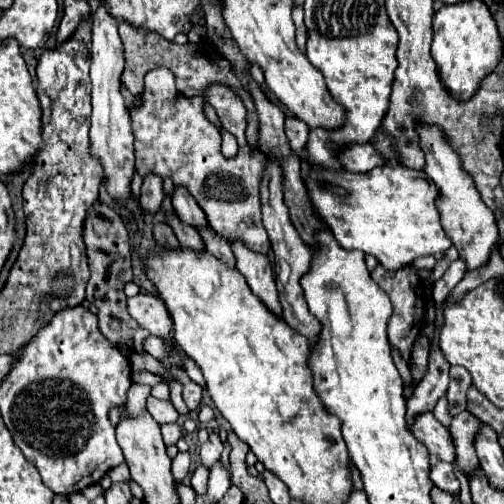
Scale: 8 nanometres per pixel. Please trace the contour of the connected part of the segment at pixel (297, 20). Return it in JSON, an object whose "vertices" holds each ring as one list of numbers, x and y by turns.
{"vertices":[[301,7,293,9,293,23,297,29,297,47,301,49,301,53,305,53,305,25,303,25,303,9]]}

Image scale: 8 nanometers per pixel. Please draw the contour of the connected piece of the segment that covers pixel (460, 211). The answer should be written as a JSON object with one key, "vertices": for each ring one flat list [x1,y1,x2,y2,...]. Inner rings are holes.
{"vertices":[[417,125,417,133,421,137,421,149,425,151,425,175,439,187,441,197,437,199,437,209,441,213,441,225,449,239,453,241,455,249,459,251,459,257,465,261,469,271,481,269,489,263,491,251,499,241,499,231,493,213,485,207,485,203,479,197,479,191,475,189,475,183,471,177,461,169,461,161,457,153,449,147,445,141,445,135,437,127,429,125]]}

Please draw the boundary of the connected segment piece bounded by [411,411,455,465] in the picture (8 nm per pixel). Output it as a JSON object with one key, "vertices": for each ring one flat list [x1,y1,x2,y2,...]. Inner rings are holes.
{"vertices":[[423,413,417,415,411,423,411,433,429,449,429,461,435,465,437,461,453,461,455,449,449,439,447,429,435,419,435,415]]}

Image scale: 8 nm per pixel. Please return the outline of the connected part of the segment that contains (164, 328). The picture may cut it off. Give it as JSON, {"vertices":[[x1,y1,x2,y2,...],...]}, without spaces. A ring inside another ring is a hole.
{"vertices":[[139,293,131,299,127,299,127,305,129,305,131,317,143,329,147,329,151,335,159,335,159,337,171,335,173,323,171,323,169,311,165,309,165,305,159,297,149,295,149,293]]}

